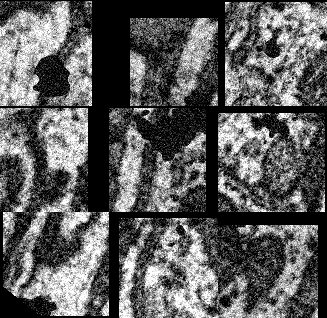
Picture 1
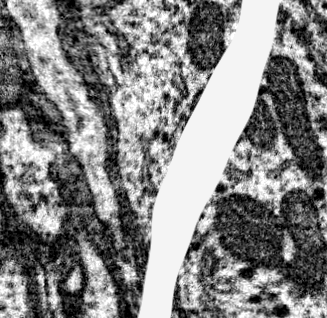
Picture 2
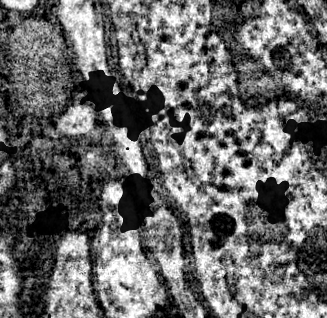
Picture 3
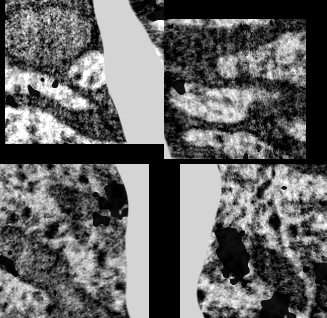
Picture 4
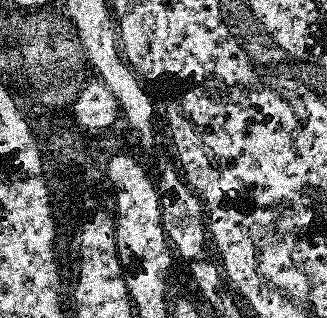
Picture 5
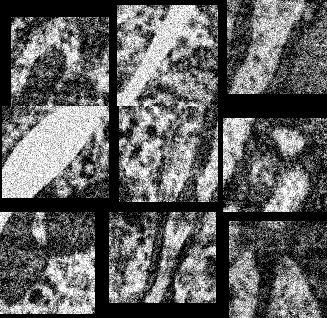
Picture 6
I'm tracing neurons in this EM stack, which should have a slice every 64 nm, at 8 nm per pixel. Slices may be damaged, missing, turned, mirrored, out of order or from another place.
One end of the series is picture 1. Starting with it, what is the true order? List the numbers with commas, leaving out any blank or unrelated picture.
1, 2, 6, 3, 5, 4

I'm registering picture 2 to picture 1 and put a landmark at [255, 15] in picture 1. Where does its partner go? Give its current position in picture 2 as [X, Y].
[115, 24]

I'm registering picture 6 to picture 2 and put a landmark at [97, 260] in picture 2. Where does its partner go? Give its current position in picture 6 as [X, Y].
[193, 249]

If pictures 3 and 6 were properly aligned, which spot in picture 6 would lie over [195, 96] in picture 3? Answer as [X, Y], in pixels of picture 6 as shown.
[148, 98]

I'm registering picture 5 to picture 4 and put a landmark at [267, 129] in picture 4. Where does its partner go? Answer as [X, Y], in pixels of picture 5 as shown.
[169, 258]

